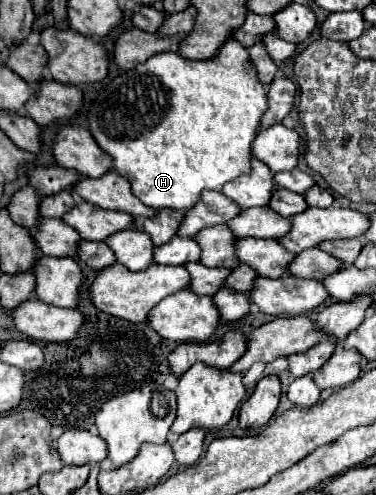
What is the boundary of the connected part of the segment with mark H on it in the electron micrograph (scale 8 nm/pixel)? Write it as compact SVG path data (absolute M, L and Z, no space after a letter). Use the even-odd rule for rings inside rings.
M229 39L219 55L209 61L189 61L177 51L167 51L153 55L133 71L123 71L107 83L103 95L91 105L89 131L99 147L113 157L113 171L131 183L133 193L145 205L189 211L205 189L221 191L225 183L251 171L251 143L265 111L267 91L257 77L249 51L239 41Z

